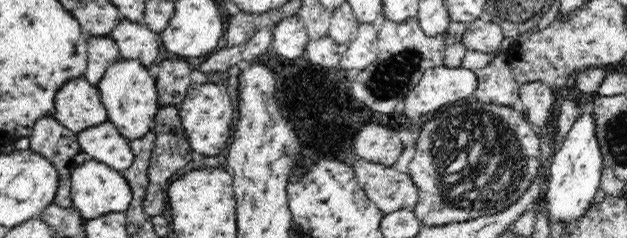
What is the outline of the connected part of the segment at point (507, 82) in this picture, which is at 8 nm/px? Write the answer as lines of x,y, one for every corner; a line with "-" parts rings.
498,54
483,69
477,70
477,89
474,97
477,102
494,103
505,107
519,107
519,84
514,80
512,69
507,63
506,54

